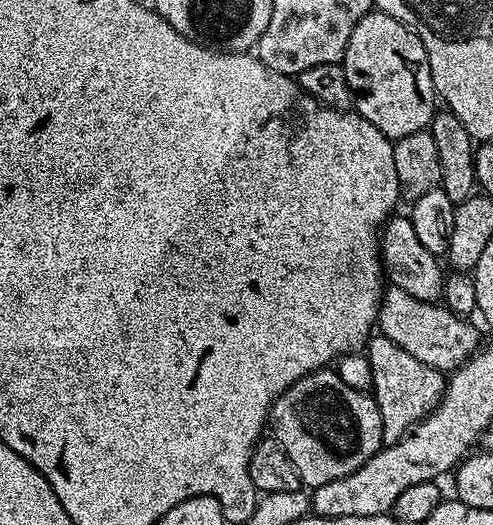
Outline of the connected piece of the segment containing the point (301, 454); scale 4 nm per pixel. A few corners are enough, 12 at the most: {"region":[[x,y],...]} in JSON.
{"region":[[314,370],[271,405],[304,487],[383,449],[368,391]]}

